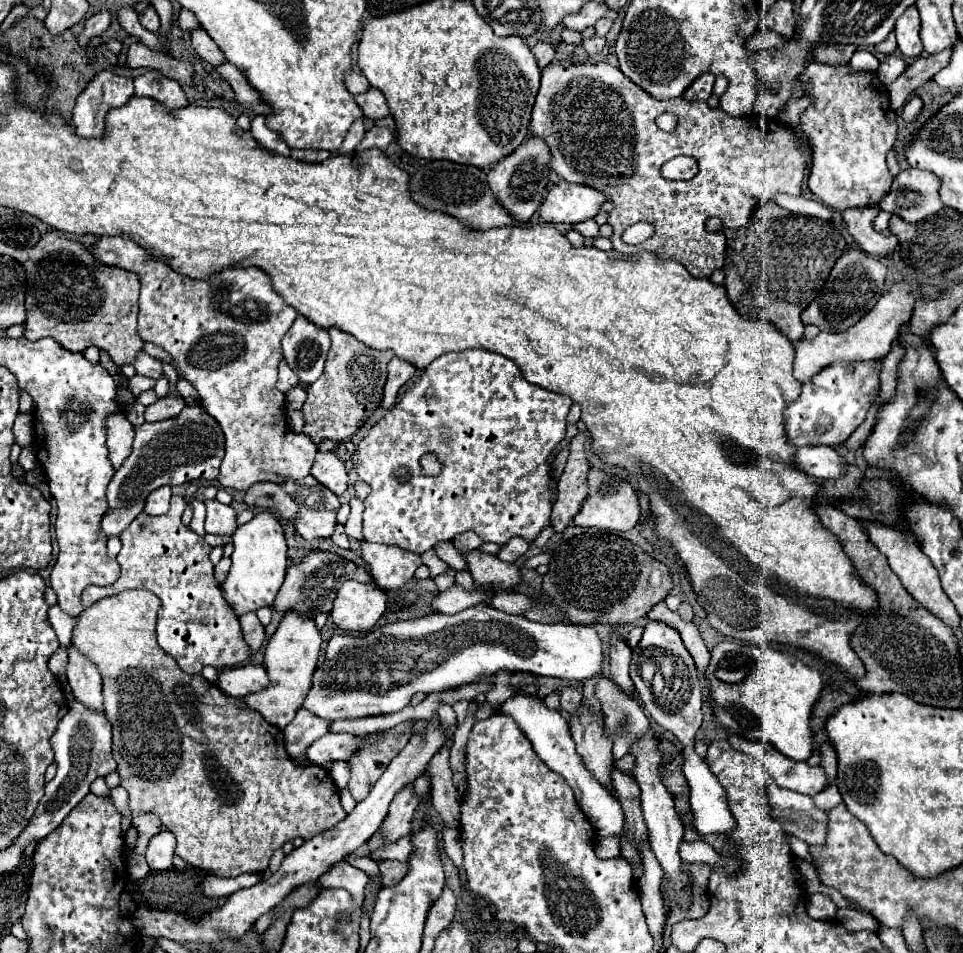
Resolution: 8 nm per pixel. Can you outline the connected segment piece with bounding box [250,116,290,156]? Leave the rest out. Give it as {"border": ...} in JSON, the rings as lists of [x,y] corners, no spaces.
{"border":[[[256,116],[256,118],[252,120],[250,134],[252,134],[252,138],[254,138],[260,146],[264,146],[264,148],[268,148],[268,150],[274,150],[274,152],[278,152],[278,154],[284,154],[284,156],[290,154],[288,144],[286,144],[276,132],[272,132],[270,128],[264,126],[264,116]]]}

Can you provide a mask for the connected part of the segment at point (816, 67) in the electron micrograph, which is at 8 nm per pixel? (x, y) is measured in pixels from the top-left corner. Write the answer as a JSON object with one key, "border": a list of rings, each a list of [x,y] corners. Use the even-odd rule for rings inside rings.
{"border":[[[812,62],[800,82],[808,84],[808,94],[816,98],[814,106],[808,108],[800,118],[800,130],[810,140],[814,162],[812,174],[808,178],[808,188],[816,194],[820,202],[834,210],[846,210],[854,206],[878,204],[890,190],[890,172],[886,166],[886,154],[890,152],[896,138],[896,122],[888,122],[888,94],[886,86],[870,72],[852,72],[850,66],[834,68],[826,64]]]}

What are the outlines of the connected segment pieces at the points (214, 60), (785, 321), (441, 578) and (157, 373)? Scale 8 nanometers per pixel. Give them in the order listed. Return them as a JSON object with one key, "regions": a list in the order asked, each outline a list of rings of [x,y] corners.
{"regions":[[[[194,28],[190,30],[192,36],[192,46],[198,52],[200,58],[204,58],[206,62],[210,62],[212,66],[226,62],[224,54],[220,52],[220,48],[214,44],[214,40],[208,36],[208,32],[204,32],[204,28]]],[[[790,214],[786,218],[750,218],[746,226],[724,230],[726,234],[726,292],[736,310],[746,318],[766,318],[790,340],[802,340],[800,312],[816,298],[846,240],[832,226],[812,216]]],[[[449,568],[446,573],[443,573],[434,578],[438,590],[444,591],[447,590],[450,586],[452,586],[452,584],[455,583],[455,574],[456,571],[452,568]]],[[[146,352],[136,354],[136,358],[134,358],[134,368],[136,368],[138,374],[148,376],[148,378],[154,378],[154,380],[158,380],[158,378],[164,374],[160,362],[158,362],[156,358],[150,358]]]]}

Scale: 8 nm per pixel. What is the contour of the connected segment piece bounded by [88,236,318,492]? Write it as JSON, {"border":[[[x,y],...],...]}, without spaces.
{"border":[[[100,236],[94,246],[88,248],[96,260],[104,266],[118,266],[140,276],[140,312],[138,334],[144,342],[152,342],[164,348],[178,372],[198,390],[200,408],[208,412],[222,428],[226,436],[226,454],[220,466],[218,482],[224,488],[248,490],[254,482],[282,482],[284,478],[304,478],[310,474],[316,444],[312,438],[294,434],[286,422],[284,394],[276,388],[278,362],[282,360],[280,340],[298,316],[298,310],[288,306],[272,288],[270,278],[260,268],[228,268],[212,280],[192,280],[176,274],[168,264],[152,258],[146,250],[138,248],[124,236]]]}

